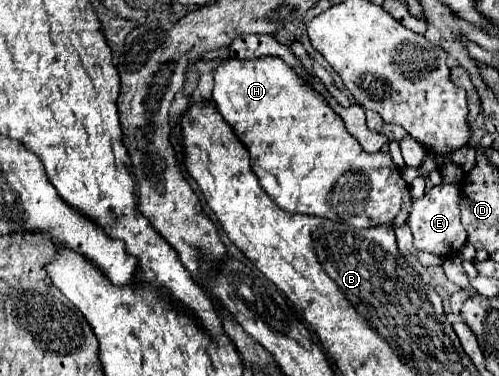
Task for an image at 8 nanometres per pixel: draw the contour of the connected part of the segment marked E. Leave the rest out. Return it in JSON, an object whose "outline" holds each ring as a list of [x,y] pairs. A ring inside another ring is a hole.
{"outline":[[[447,163],[447,165],[443,165],[443,173],[445,173],[445,183],[427,191],[423,199],[413,201],[407,225],[413,231],[415,247],[419,251],[447,257],[447,255],[457,255],[465,247],[467,235],[465,235],[465,229],[461,225],[461,211],[459,211],[461,199],[459,199],[459,189],[455,187],[455,181],[461,177],[463,171],[455,163]]]}

